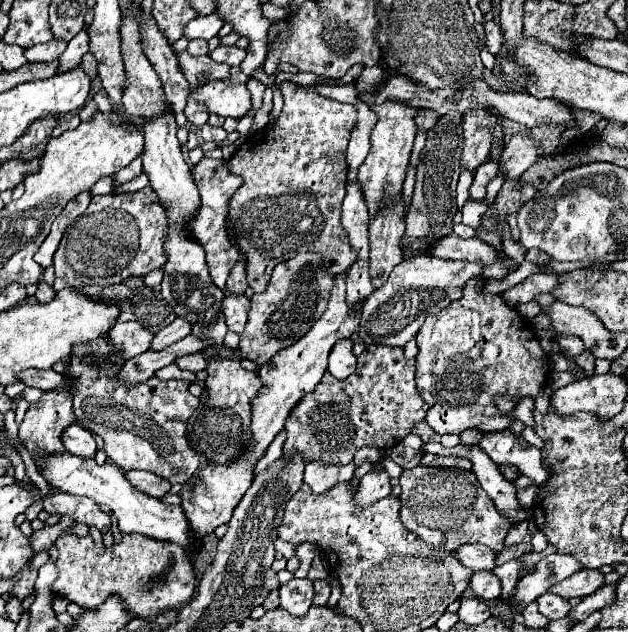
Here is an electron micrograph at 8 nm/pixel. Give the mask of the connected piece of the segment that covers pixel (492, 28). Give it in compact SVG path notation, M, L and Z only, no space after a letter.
M493 18L493 20L487 20L483 26L485 26L485 34L487 34L489 52L499 54L499 50L501 50L501 26L499 26L499 22Z

